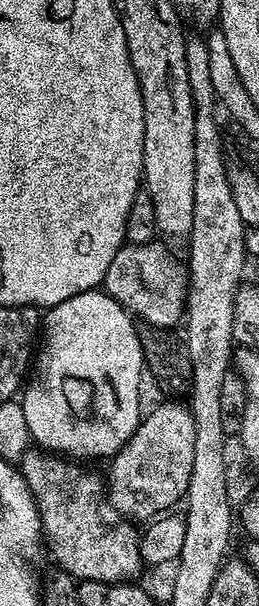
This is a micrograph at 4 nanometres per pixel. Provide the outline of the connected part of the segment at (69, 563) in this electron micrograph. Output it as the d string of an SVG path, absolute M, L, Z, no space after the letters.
M41 448L27 450L20 463L22 476L38 502L41 529L54 545L57 565L75 580L129 583L144 569L139 531L130 526L114 526L102 534L98 527L98 497L104 494L104 478L82 466L85 465Z

